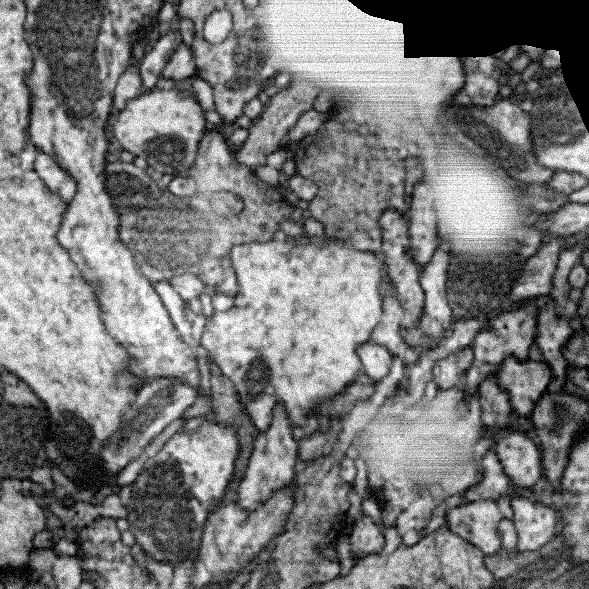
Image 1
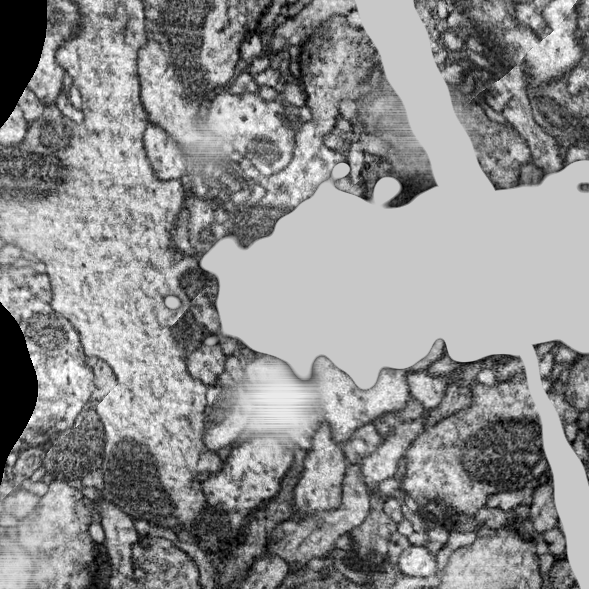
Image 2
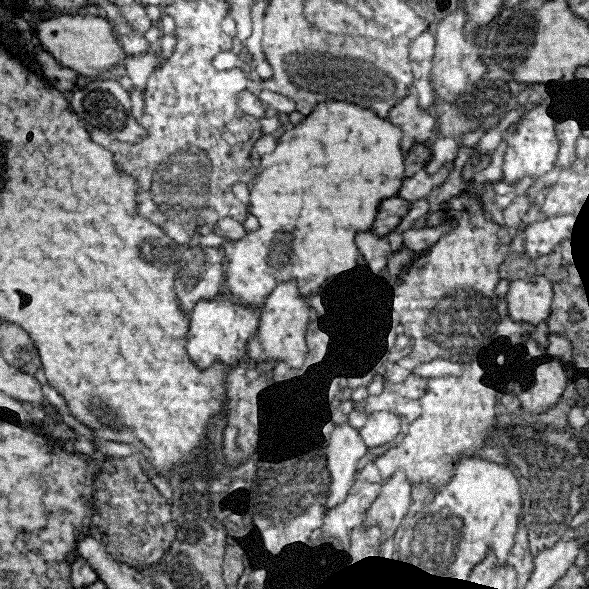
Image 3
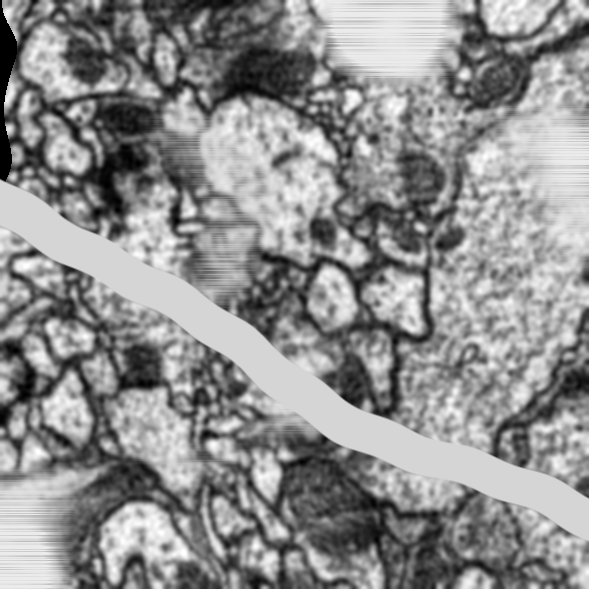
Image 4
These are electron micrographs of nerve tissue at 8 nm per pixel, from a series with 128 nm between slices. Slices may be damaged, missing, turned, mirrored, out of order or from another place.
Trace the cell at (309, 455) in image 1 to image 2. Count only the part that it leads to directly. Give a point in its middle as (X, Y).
(373, 468)

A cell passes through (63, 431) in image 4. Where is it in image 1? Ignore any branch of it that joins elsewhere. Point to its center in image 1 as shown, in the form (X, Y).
(536, 525)

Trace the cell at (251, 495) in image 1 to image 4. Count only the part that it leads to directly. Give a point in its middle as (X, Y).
(332, 302)

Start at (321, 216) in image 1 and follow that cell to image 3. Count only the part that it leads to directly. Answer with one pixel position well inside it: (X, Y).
(309, 66)

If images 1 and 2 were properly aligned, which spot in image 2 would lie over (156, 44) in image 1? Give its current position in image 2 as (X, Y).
(266, 46)

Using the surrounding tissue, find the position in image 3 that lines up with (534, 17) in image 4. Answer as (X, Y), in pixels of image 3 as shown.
(54, 43)

